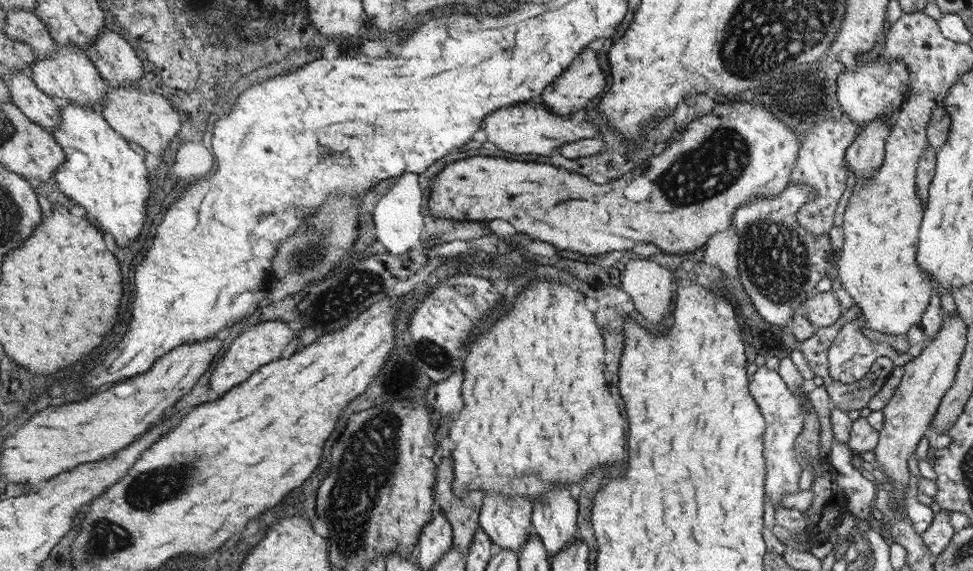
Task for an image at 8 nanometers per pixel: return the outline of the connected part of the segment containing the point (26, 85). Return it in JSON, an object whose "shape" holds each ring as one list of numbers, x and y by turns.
{"shape":[[15,72,3,82,9,86,9,98,13,106,17,106,29,122,37,122,37,126,53,134,53,130,61,124,57,102,49,98,49,94,39,90,27,72]]}

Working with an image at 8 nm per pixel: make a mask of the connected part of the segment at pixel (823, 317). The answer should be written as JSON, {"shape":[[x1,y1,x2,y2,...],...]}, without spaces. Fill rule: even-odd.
{"shape":[[829,290,821,294,815,292,809,300,801,304,801,312,803,312,803,318,807,318,813,326,823,328,823,326,835,324,843,314,843,308,835,300,835,292]]}

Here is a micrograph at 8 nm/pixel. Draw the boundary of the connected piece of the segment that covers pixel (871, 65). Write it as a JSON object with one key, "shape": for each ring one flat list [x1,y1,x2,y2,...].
{"shape":[[879,58,839,74,837,104,841,108,841,114,847,116,851,122,855,122,861,130,865,124,875,122,879,118,893,120,893,114,901,110,901,104,907,94,907,86,909,86,909,70,905,66,905,60]]}

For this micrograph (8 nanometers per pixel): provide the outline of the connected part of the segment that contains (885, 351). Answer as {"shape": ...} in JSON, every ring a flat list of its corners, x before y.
{"shape":[[857,316,855,320,851,320,849,324,845,324,839,334,835,336,835,340,831,342,829,346,829,352,827,352,827,370,829,370,829,376,831,380,835,382,841,382,841,384,855,384,857,380,865,378,865,374,869,372,869,368,873,366,873,362,881,356,889,358,895,366,905,366,907,362,911,362,913,358,917,358,925,346,925,336,923,336,923,328,917,324,913,326,905,338,909,342,909,348,907,352,895,352,895,348,891,348,891,344,877,344,877,342,871,342,861,330,865,328,865,316]]}

